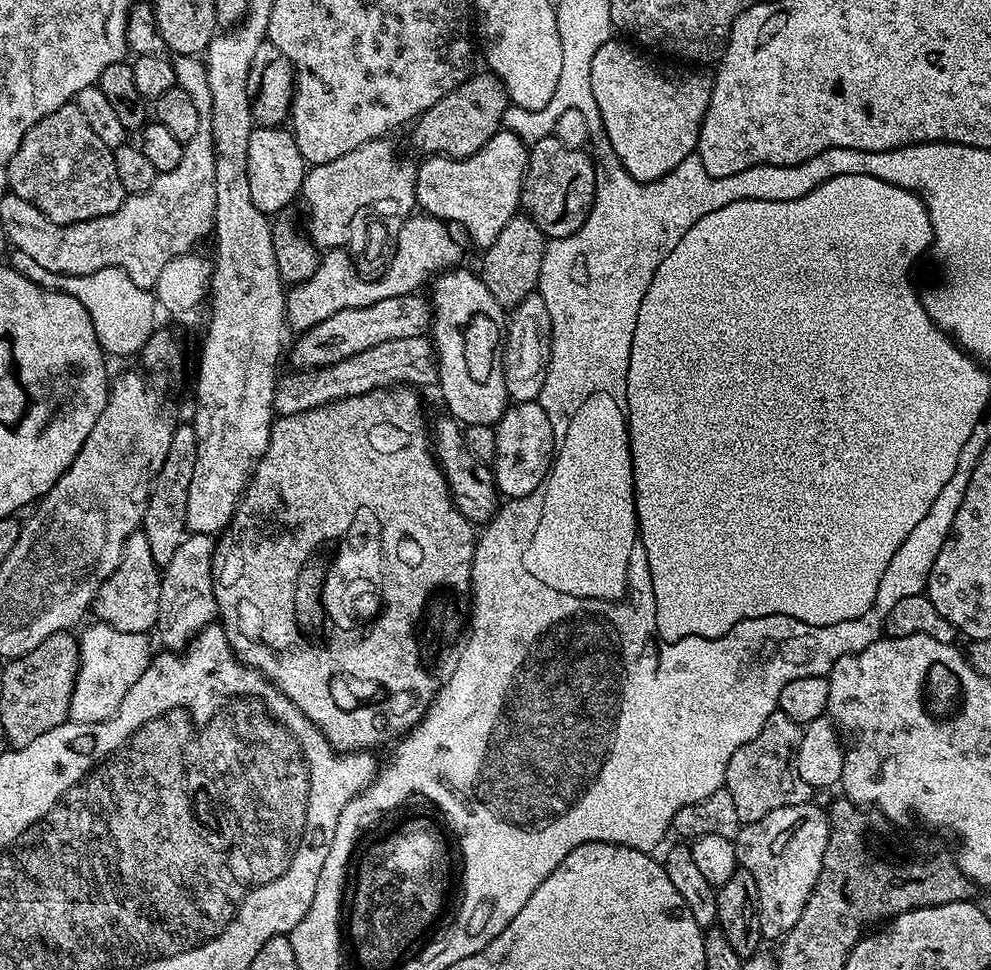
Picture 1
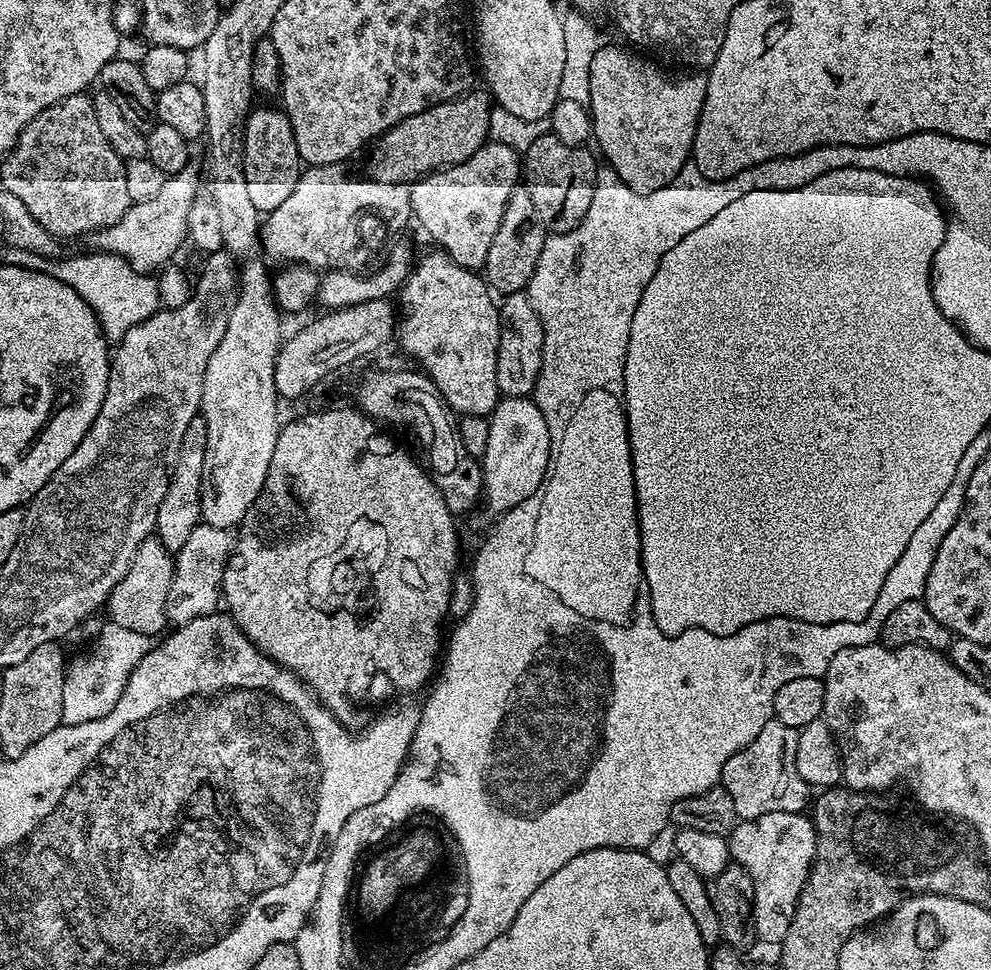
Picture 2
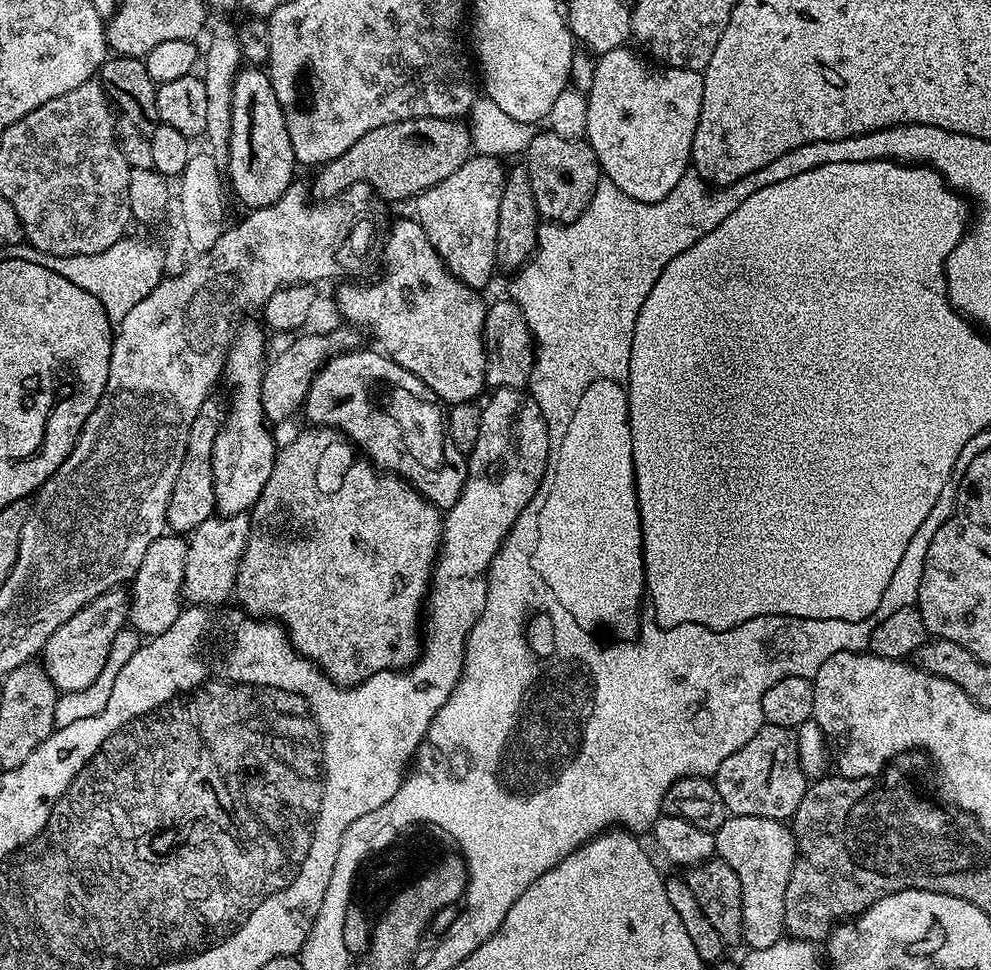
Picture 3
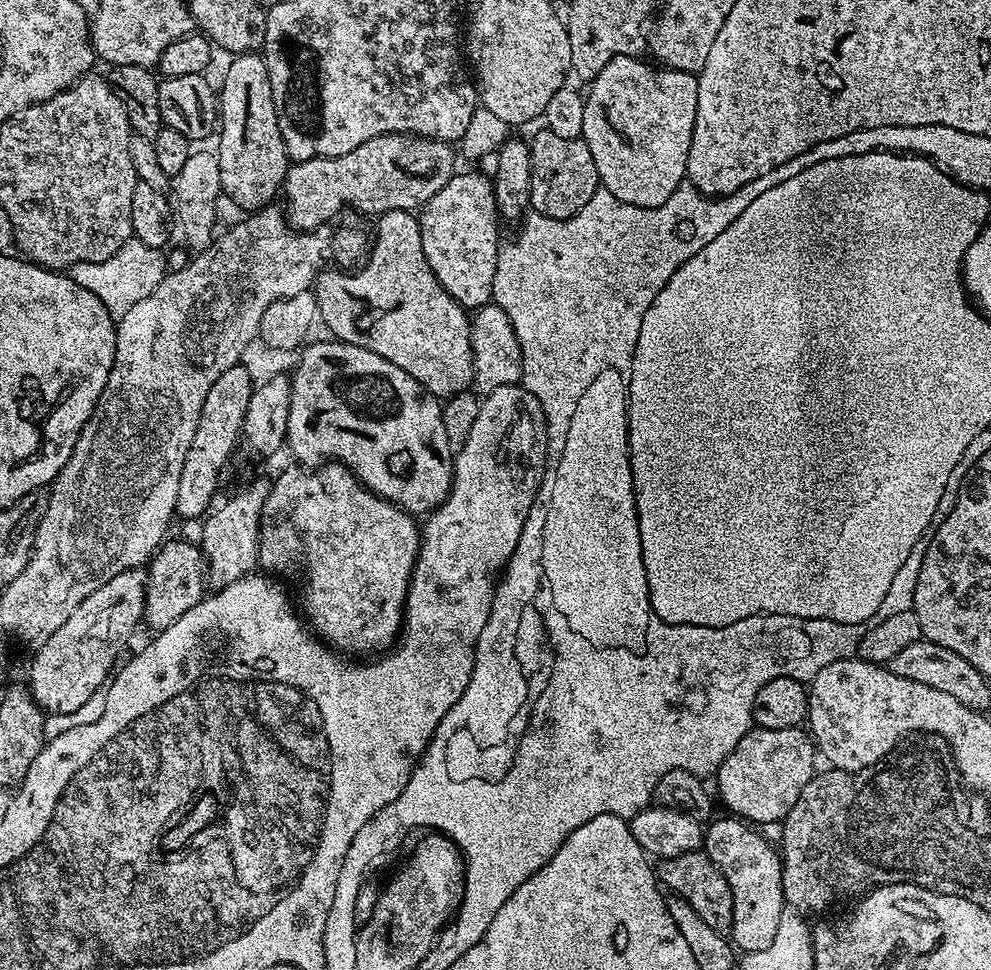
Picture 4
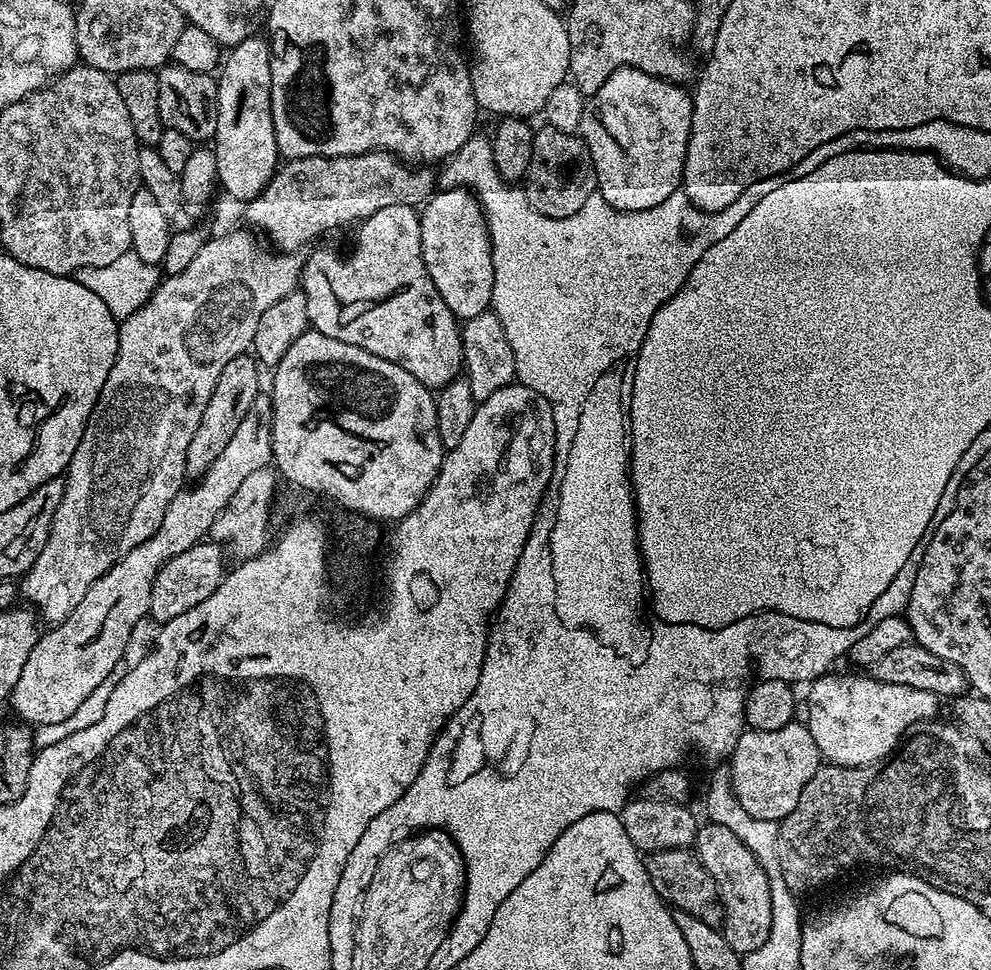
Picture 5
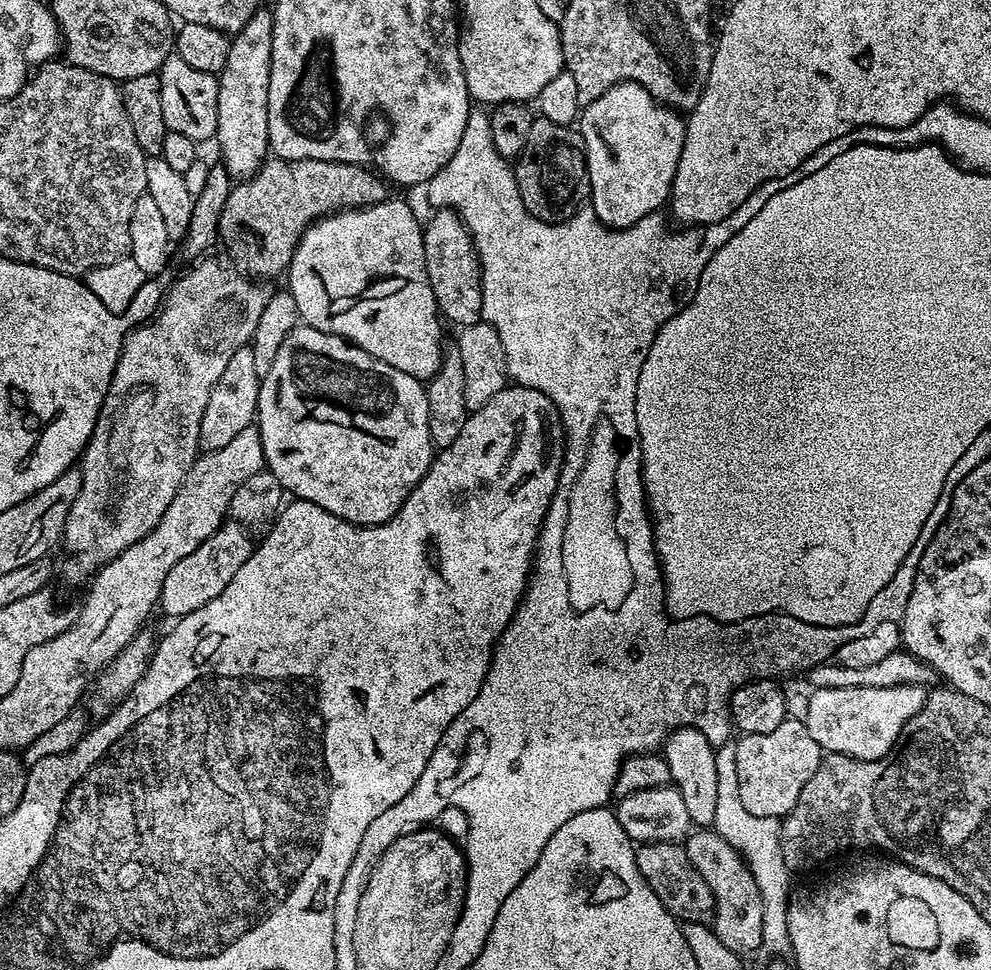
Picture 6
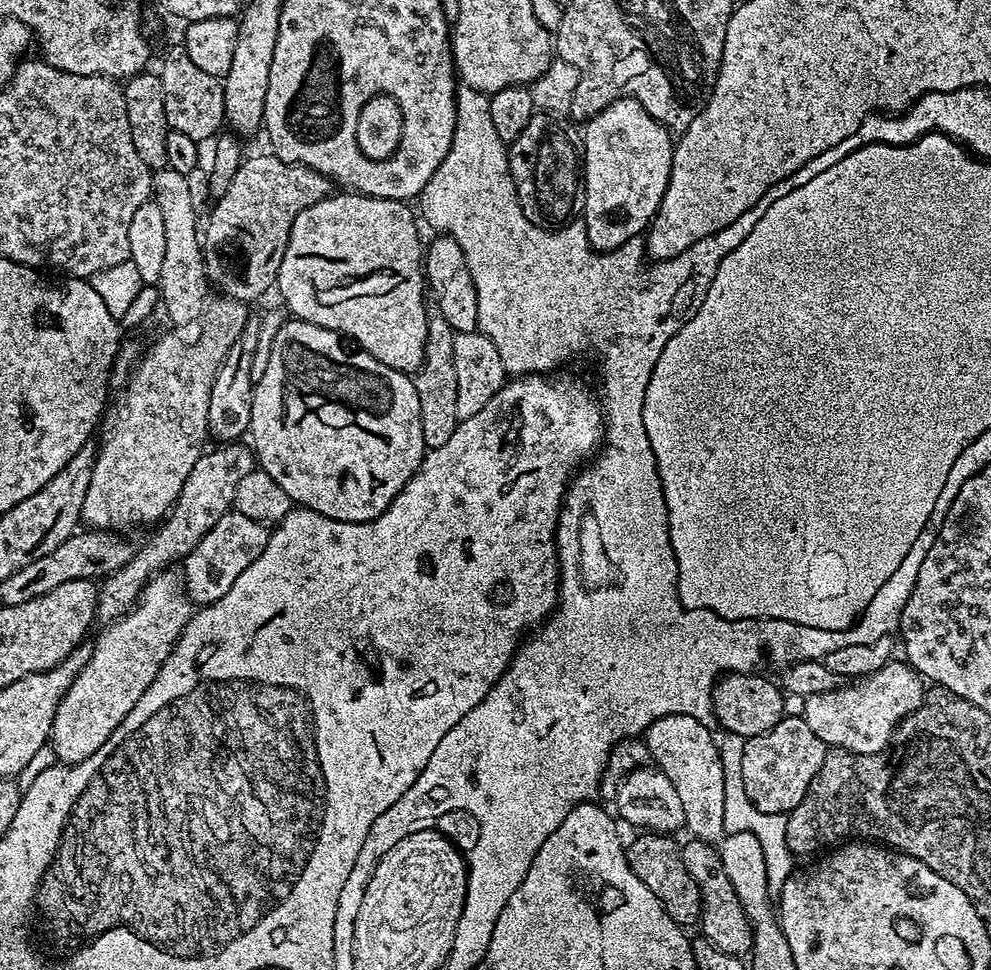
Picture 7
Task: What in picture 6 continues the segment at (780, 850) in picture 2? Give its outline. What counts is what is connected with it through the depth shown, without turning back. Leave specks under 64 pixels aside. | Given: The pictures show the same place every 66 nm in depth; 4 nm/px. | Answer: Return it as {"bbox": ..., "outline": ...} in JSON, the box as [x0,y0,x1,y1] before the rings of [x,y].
{"bbox":[683,828,764,954],"outline":[[[712,828],[689,832],[683,845],[694,870],[702,874],[706,886],[710,886],[716,899],[716,916],[710,927],[718,934],[718,942],[723,942],[729,950],[741,954],[756,951],[759,953],[764,942],[762,898],[759,897],[758,886],[755,885],[755,879],[744,857]]]}

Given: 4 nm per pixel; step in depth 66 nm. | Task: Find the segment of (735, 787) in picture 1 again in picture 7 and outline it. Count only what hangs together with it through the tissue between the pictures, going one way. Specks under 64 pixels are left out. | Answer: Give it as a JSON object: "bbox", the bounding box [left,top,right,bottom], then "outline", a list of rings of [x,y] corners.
{"bbox":[742,715,826,814],"outline":[[[785,715],[772,729],[761,736],[747,737],[742,755],[742,782],[746,797],[766,814],[787,814],[802,802],[814,774],[822,766],[826,746],[814,730],[805,722],[803,715]]]}

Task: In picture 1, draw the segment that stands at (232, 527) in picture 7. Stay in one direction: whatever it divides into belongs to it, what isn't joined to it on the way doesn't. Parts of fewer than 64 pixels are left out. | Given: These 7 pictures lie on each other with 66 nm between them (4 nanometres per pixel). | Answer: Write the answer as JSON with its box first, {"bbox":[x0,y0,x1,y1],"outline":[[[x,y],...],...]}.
{"bbox":[94,531,161,634],"outline":[[[144,531],[130,534],[120,565],[98,590],[94,601],[95,619],[108,624],[114,630],[128,631],[130,634],[151,633],[158,618],[161,575],[161,569],[154,562],[154,554],[150,554],[150,542],[146,542]]]}

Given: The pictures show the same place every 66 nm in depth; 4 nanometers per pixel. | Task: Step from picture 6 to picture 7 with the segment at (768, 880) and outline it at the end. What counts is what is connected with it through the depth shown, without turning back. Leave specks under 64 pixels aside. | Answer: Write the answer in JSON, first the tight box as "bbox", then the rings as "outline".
{"bbox":[719,732,796,894],"outline":[[[733,732],[723,733],[719,739],[719,756],[722,758],[723,778],[725,779],[724,833],[752,832],[762,845],[762,856],[766,863],[767,888],[778,894],[790,874],[795,871],[796,858],[786,842],[786,814],[766,814],[758,810],[746,797],[745,783],[742,782],[742,755],[746,738]]]}

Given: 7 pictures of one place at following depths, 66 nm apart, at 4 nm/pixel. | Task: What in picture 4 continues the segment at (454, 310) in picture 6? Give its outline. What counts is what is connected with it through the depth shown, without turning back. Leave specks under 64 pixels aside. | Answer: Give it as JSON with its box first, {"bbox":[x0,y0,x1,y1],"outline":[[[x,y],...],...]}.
{"bbox":[418,171,502,310],"outline":[[[457,171],[450,178],[450,182],[446,182],[446,186],[442,186],[442,190],[438,190],[438,194],[434,194],[434,198],[430,198],[430,202],[426,202],[424,207],[419,209],[418,219],[422,234],[422,254],[426,254],[430,270],[434,270],[434,278],[442,282],[446,292],[465,310],[475,310],[489,303],[492,300],[494,274],[502,243],[502,224],[498,219],[496,195],[491,179],[480,172]]]}

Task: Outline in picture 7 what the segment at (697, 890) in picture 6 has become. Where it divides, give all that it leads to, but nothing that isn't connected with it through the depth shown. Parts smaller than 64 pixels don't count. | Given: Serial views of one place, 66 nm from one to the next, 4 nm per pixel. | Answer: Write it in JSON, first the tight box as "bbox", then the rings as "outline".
{"bbox":[626,831,702,926],"outline":[[[641,831],[632,841],[627,841],[626,862],[630,862],[630,870],[634,870],[634,875],[643,882],[646,890],[650,890],[650,894],[662,902],[666,914],[670,914],[676,924],[696,926],[700,923],[702,894],[698,890],[698,882],[690,878],[690,870],[686,870],[682,862],[681,845],[672,840],[675,839],[671,835],[662,832]]]}

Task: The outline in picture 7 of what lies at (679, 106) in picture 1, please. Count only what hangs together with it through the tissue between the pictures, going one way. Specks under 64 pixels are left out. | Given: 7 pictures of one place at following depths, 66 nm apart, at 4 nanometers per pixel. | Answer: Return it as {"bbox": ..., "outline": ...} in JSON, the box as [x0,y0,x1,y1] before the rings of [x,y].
{"bbox":[582,98,673,252],"outline":[[[631,98],[616,100],[587,120],[582,128],[582,223],[591,248],[613,252],[618,246],[637,239],[652,223],[670,182],[673,147],[673,133]]]}

